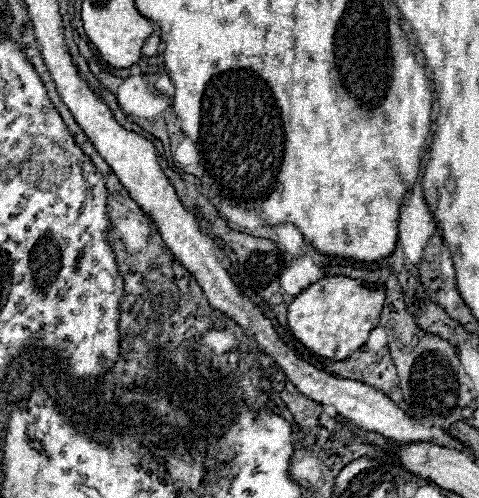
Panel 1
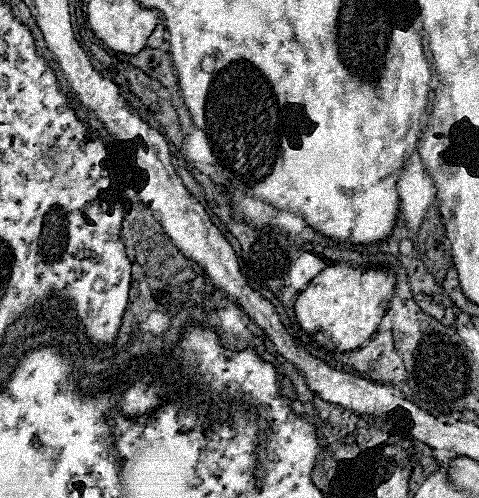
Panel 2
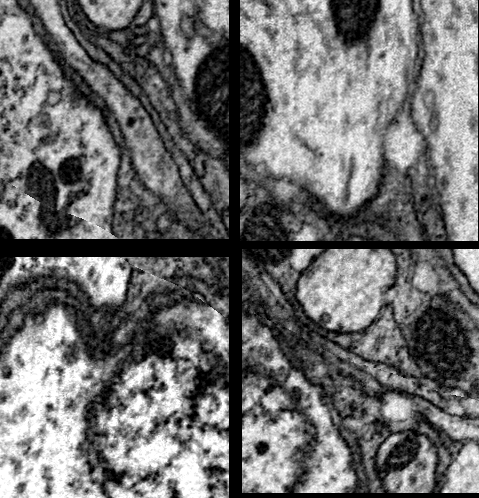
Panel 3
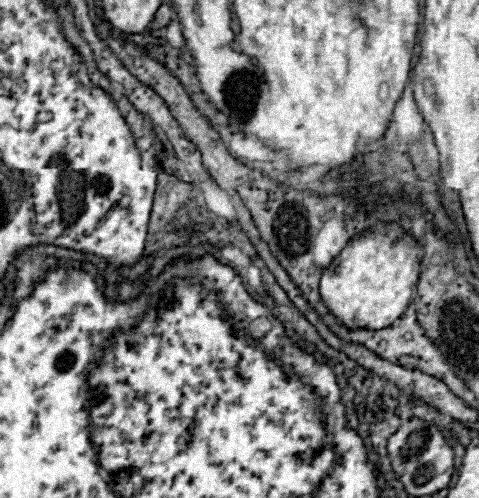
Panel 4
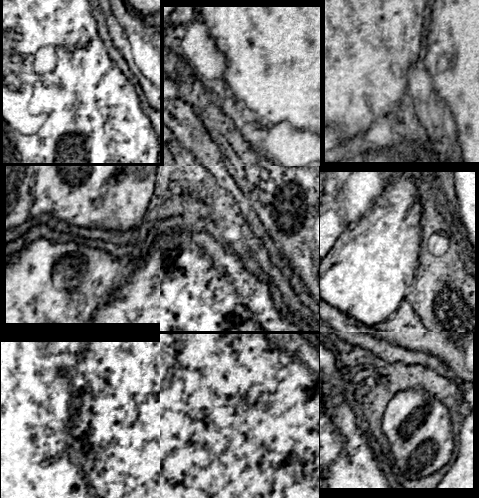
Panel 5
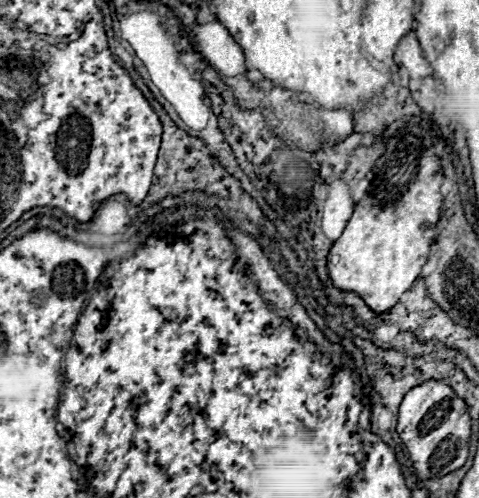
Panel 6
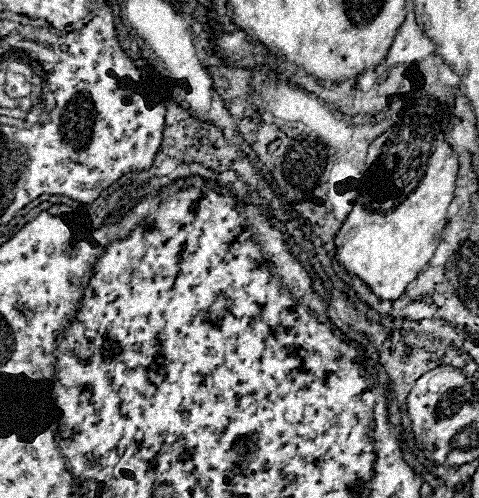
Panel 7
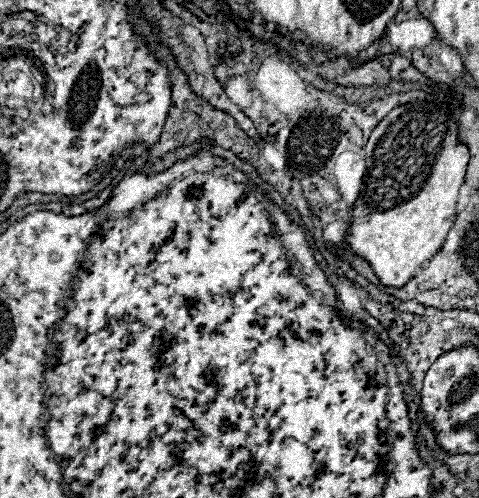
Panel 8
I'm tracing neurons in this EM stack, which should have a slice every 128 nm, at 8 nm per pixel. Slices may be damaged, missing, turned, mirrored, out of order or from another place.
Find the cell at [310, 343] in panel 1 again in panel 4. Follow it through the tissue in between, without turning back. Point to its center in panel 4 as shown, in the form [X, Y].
[368, 286]

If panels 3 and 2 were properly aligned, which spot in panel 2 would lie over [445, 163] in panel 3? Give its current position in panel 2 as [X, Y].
[454, 176]

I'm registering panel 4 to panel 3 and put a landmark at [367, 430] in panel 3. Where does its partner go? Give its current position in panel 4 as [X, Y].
[365, 432]

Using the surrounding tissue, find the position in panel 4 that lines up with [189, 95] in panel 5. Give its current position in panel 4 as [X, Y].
[177, 87]

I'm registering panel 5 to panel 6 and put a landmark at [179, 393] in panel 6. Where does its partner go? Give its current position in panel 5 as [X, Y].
[178, 394]

